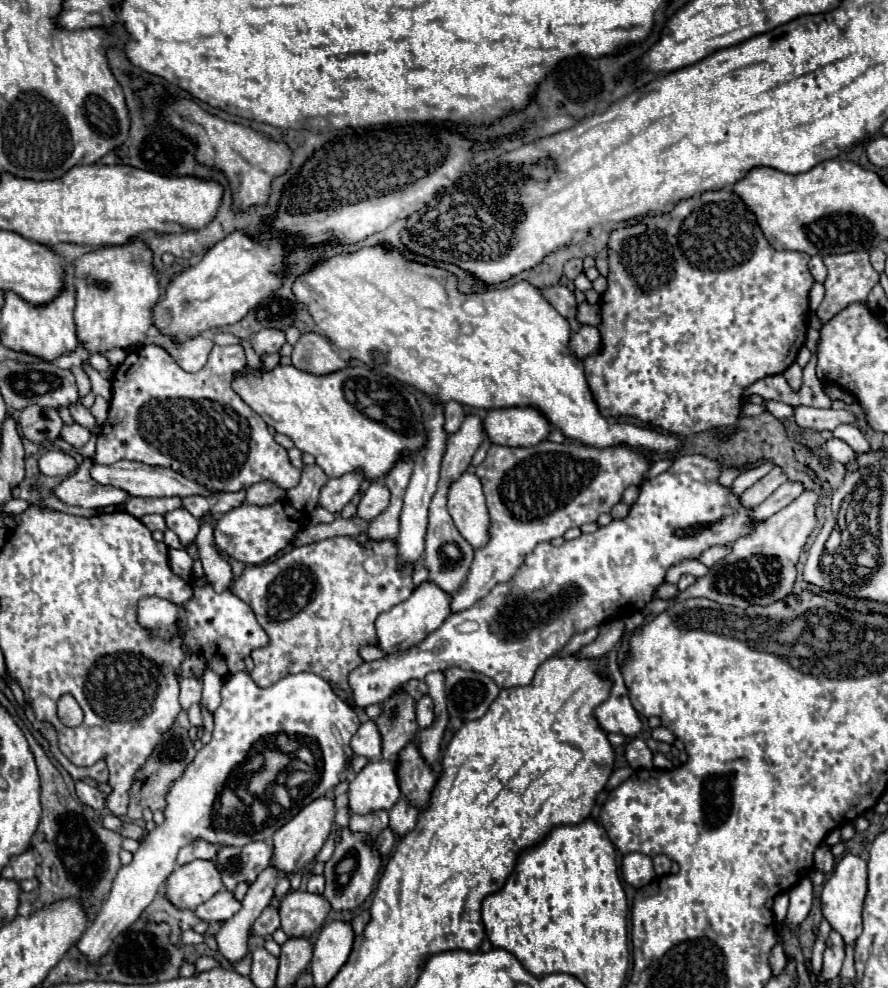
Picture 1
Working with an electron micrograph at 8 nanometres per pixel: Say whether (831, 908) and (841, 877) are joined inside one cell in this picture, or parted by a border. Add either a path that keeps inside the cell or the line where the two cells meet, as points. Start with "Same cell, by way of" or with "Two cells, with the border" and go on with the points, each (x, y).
Same cell, by way of (836, 893)

